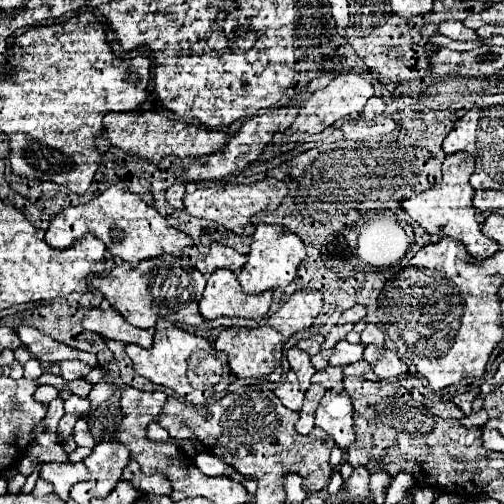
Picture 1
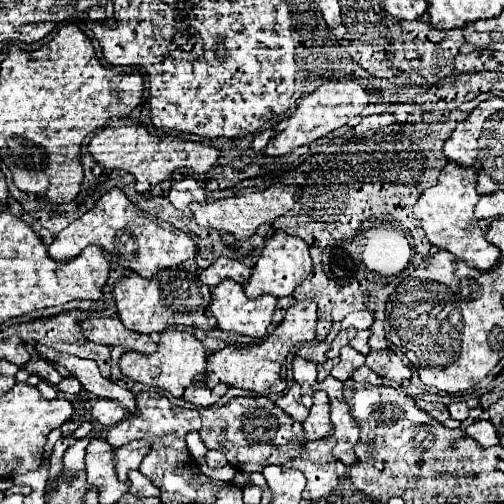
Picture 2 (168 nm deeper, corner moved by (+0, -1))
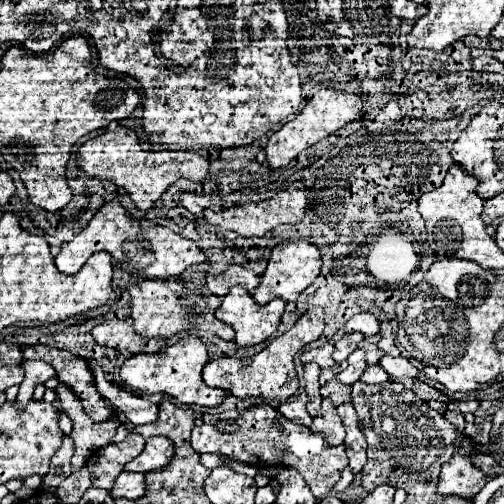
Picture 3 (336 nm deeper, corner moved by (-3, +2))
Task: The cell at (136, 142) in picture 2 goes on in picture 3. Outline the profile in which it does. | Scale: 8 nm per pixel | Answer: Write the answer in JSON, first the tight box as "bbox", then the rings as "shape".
{"bbox":[76,127,210,209],"shape":[[[126,127],[116,131],[106,131],[94,139],[88,139],[76,155],[76,165],[88,175],[102,181],[114,183],[118,189],[124,189],[134,201],[136,209],[150,209],[154,201],[180,177],[200,183],[208,175],[210,161],[194,151],[144,151],[136,133]]]}

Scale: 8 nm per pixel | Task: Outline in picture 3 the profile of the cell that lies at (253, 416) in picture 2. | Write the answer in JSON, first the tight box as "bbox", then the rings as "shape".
{"bbox":[190,405,348,499],"shape":[[[270,405],[250,407],[236,419],[236,423],[240,425],[240,431],[232,435],[218,433],[212,423],[195,426],[190,439],[193,449],[199,453],[222,453],[236,461],[248,463],[252,467],[272,467],[272,465],[294,467],[306,479],[316,499],[324,499],[324,495],[332,491],[332,487],[340,479],[342,469],[348,465],[344,445],[338,445],[338,447],[326,445],[320,433],[312,433],[308,427],[302,427],[302,425],[296,425],[294,421],[284,419],[278,413],[278,409]]]}

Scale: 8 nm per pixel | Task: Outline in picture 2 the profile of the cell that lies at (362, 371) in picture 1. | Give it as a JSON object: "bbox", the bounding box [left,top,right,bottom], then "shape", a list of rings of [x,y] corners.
{"bbox":[353,366,383,384],"shape":[[[361,366],[353,372],[353,380],[357,382],[371,382],[371,384],[383,384],[383,378],[377,376],[369,366]]]}

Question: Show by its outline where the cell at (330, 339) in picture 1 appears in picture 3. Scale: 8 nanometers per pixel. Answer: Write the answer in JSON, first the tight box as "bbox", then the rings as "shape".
{"bbox":[332,333,364,363],"shape":[[[352,333],[352,335],[344,335],[338,343],[336,343],[336,349],[334,349],[334,353],[332,353],[332,357],[334,357],[334,361],[336,363],[340,363],[340,361],[346,361],[348,359],[348,355],[356,349],[356,345],[358,345],[358,341],[362,341],[364,339],[364,335],[362,333]]]}

